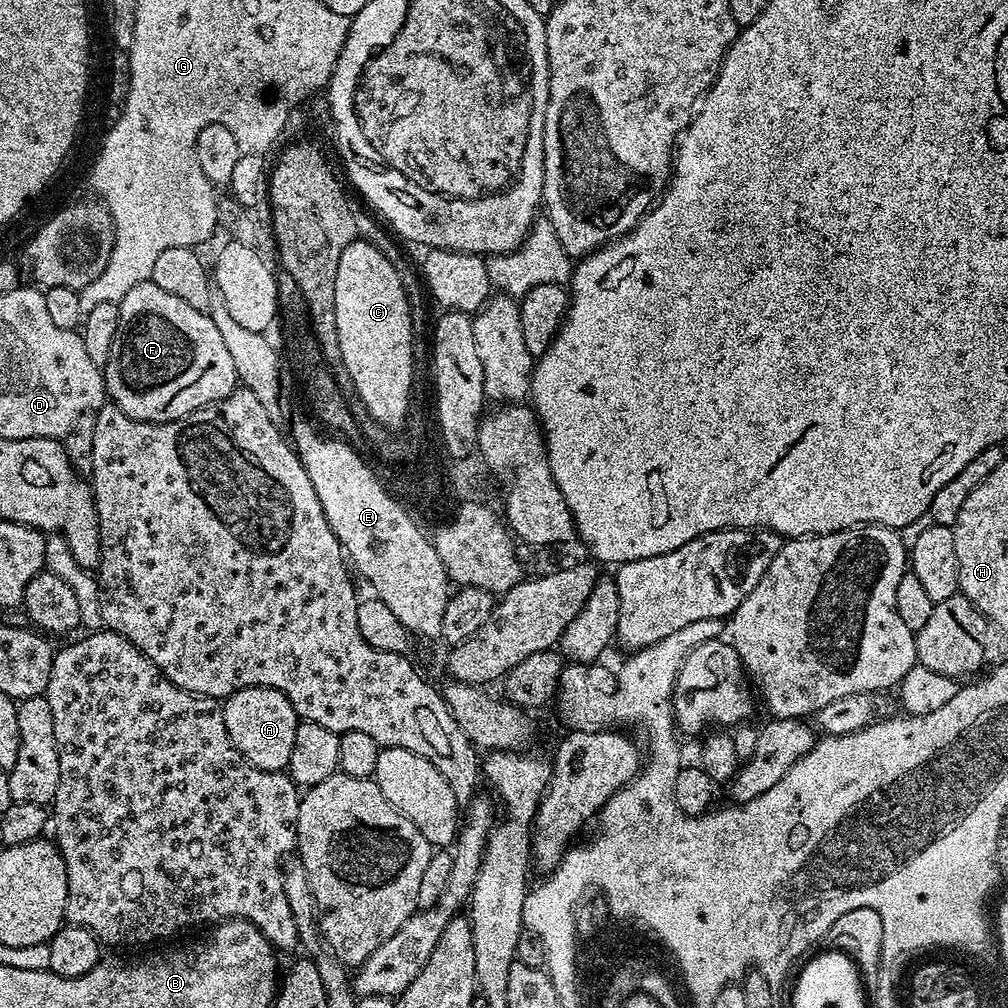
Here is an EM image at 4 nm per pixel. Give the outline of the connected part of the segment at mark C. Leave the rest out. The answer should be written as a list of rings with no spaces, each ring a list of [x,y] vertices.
[[[358,238],[354,242],[350,242],[350,246],[346,246],[346,250],[342,250],[342,258],[338,258],[338,278],[334,278],[334,306],[338,314],[338,346],[342,346],[342,362],[345,363],[346,370],[350,372],[350,378],[353,379],[359,397],[362,398],[367,410],[378,422],[395,430],[400,428],[410,412],[408,399],[412,396],[412,323],[414,323],[414,317],[412,308],[408,305],[406,290],[402,286],[402,278],[398,274],[398,270],[394,270],[390,258],[386,258],[386,254],[378,251],[370,241]]]

